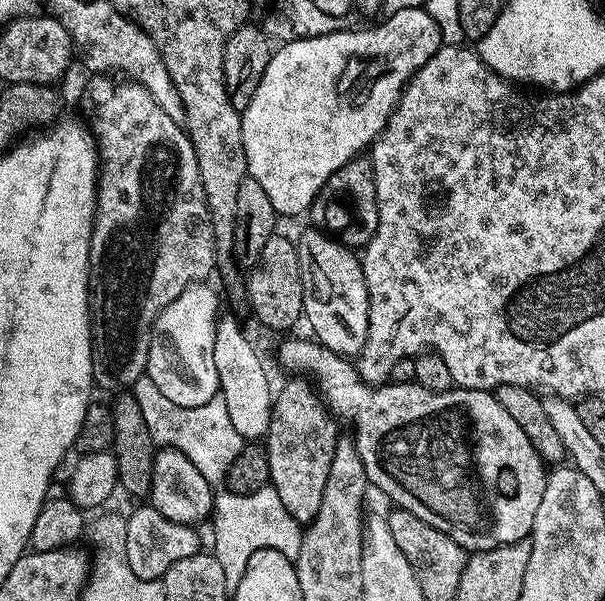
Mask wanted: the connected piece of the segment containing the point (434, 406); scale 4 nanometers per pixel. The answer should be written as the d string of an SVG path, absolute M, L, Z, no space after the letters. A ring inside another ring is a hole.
M305 337L287 338L277 349L277 361L283 368L290 369L293 372L290 374L304 375L306 378L311 379L312 384L323 398L325 404L328 405L329 412L333 414L334 418L340 419L342 422L344 422L343 420L353 421L351 439L357 445L359 459L363 459L365 480L372 488L374 485L379 492L389 493L394 506L419 515L419 519L423 519L423 523L431 523L431 527L435 527L439 531L443 531L443 535L455 539L455 543L459 543L466 551L494 549L499 545L522 541L530 536L533 520L535 519L535 511L539 509L539 499L543 499L547 465L535 451L535 447L531 447L531 439L527 439L527 435L523 435L523 427L519 427L519 423L515 423L515 419L511 419L511 415L507 415L507 411L503 411L503 407L499 407L497 398L492 392L484 389L463 389L460 387L429 390L418 383L367 385L365 380L358 375L357 366L352 360L338 355L335 351L331 351L320 340L308 341Z

